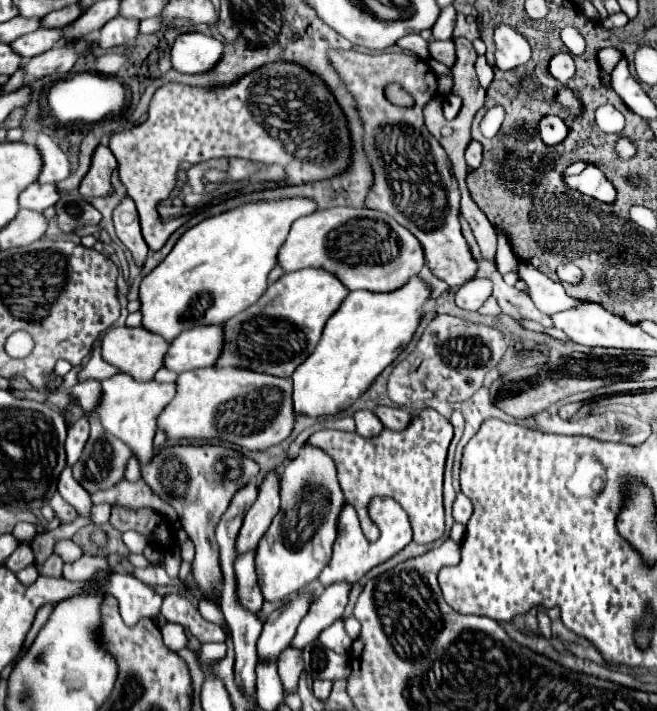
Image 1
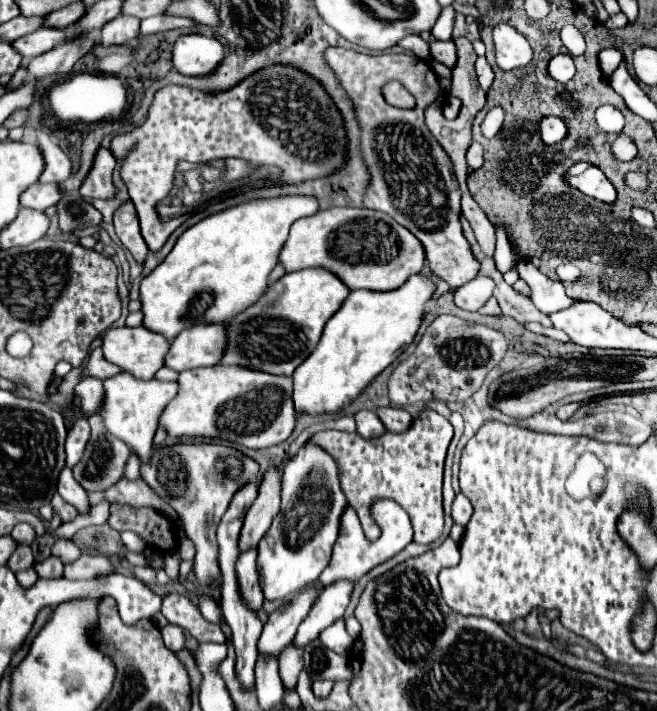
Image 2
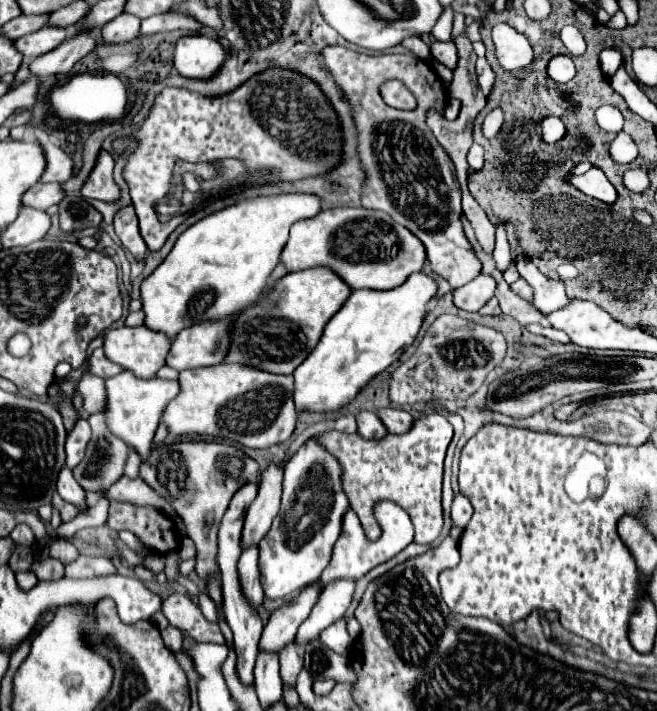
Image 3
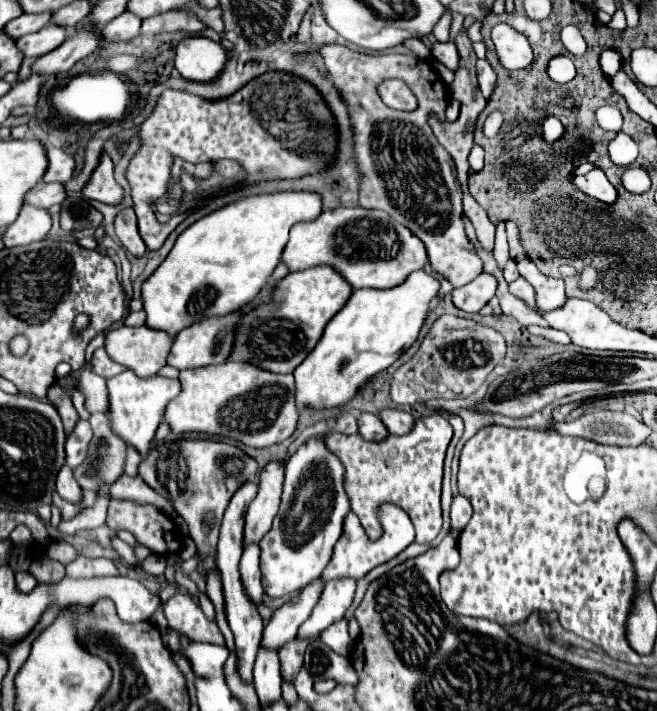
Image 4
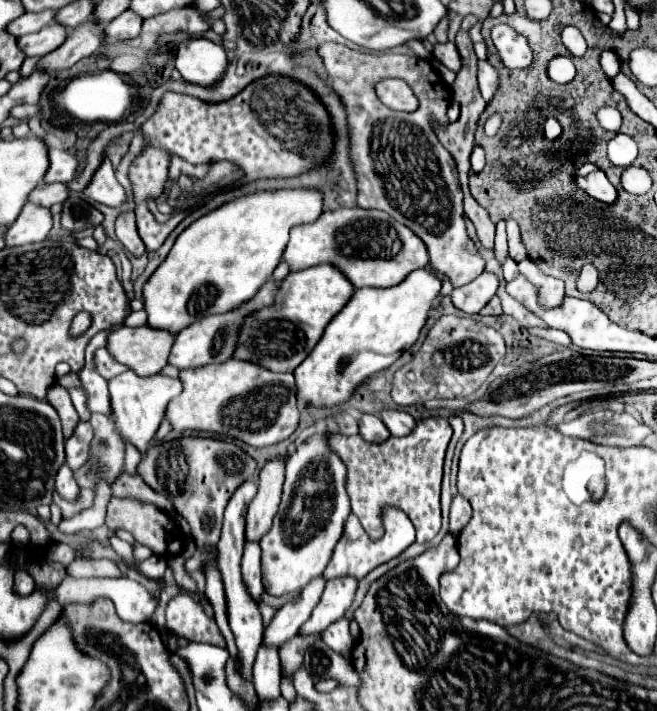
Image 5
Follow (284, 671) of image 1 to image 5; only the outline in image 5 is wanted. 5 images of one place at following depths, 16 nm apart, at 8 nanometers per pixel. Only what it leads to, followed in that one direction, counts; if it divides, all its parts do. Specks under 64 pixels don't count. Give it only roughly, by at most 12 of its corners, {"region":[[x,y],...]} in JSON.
{"region":[[294,636],[280,648],[282,674],[294,678],[304,650],[320,636]]}

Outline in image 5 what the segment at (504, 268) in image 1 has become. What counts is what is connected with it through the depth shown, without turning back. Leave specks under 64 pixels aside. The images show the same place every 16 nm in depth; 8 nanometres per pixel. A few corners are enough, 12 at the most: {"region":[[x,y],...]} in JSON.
{"region":[[506,222],[496,224],[494,256],[504,266],[508,258]]}

